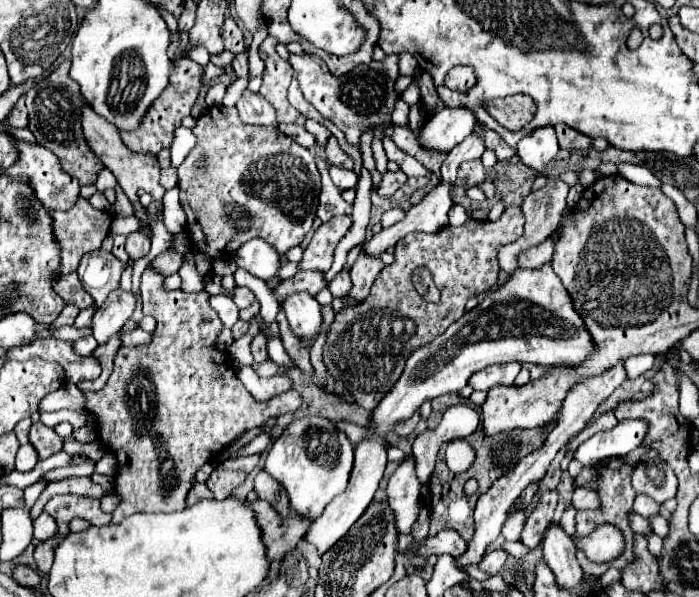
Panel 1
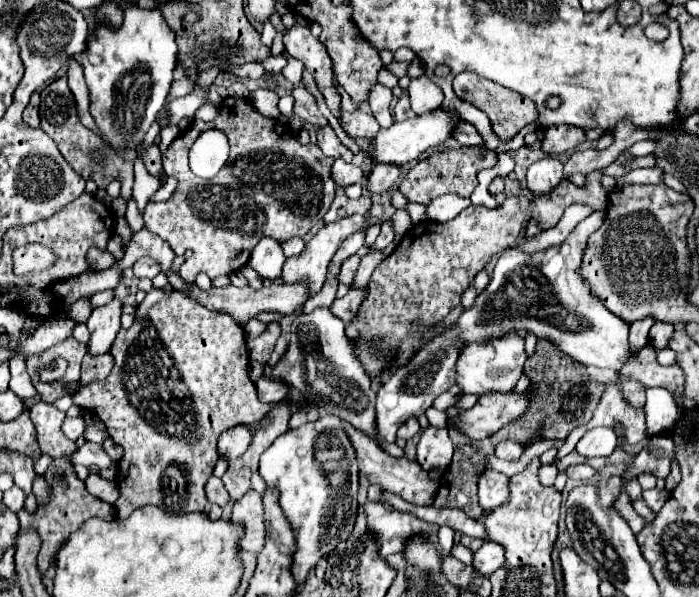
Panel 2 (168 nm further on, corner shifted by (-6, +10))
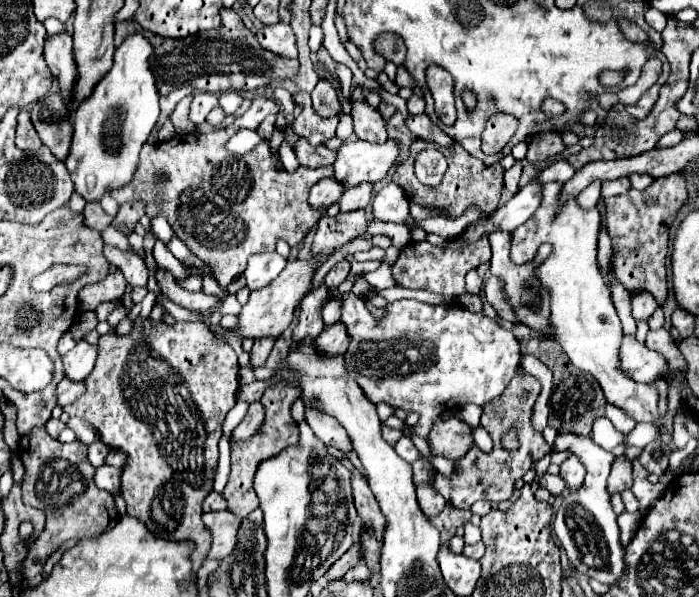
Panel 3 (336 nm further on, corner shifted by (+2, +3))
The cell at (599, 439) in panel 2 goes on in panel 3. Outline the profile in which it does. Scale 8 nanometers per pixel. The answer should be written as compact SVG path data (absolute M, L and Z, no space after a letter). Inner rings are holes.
M570 455L562 465L560 465L560 475L564 477L564 481L568 483L570 489L576 489L584 483L584 463L580 463L580 459L576 459L576 455Z

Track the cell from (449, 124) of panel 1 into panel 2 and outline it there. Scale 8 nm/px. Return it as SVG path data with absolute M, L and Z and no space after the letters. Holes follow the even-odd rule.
M432 110L422 116L416 116L412 120L404 122L394 122L390 128L380 128L380 132L370 140L370 156L374 164L394 164L394 166L404 166L412 160L416 160L422 152L428 148L440 146L446 138L450 138L452 124L458 120L458 116L448 114L444 110Z

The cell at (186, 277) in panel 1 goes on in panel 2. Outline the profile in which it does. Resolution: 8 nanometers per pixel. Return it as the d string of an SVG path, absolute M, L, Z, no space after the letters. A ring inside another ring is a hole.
M226 98L220 104L220 116L214 122L194 120L168 146L164 154L164 172L168 176L176 176L178 186L166 202L146 206L144 224L150 232L164 238L174 250L194 250L194 254L180 266L180 274L188 278L188 283L195 284L198 272L206 272L208 276L230 276L232 272L246 266L254 246L260 242L262 236L272 236L278 242L286 242L286 238L290 240L294 236L302 238L316 222L324 218L336 194L336 184L332 184L330 176L332 164L334 160L324 156L320 148L316 148L316 144L302 146L290 128L276 120L263 117L247 100ZM210 128L222 130L228 136L230 158L214 178L202 180L194 176L188 166L174 166L174 146L192 146L196 140L196 134L192 132L198 132L200 136L204 130Z

